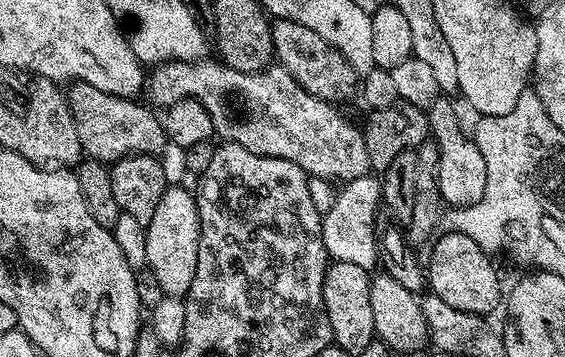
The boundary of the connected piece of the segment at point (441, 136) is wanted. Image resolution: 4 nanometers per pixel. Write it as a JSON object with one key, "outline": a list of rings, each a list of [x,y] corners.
{"outline":[[[439,95],[426,109],[429,136],[438,145],[438,185],[441,200],[450,207],[469,207],[477,204],[486,191],[486,161],[475,140],[463,133],[458,113],[451,99]]]}

